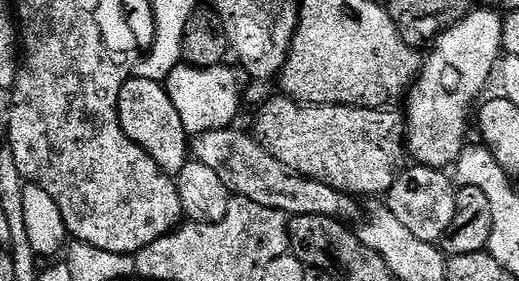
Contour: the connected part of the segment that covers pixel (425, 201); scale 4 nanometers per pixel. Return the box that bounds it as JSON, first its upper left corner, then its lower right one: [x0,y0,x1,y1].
[386,166,457,244]

